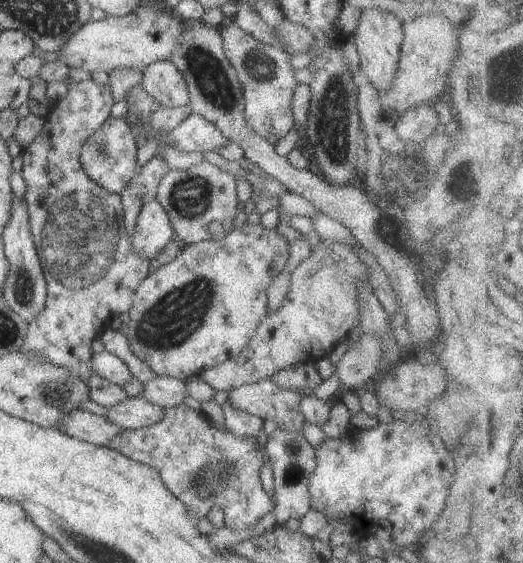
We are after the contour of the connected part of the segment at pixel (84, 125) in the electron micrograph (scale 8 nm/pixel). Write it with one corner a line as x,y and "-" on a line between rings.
92,79
84,82
72,80
66,96
53,104
43,118
40,134
20,155
24,165
20,174
26,184
23,200
26,200
30,214
29,229
47,284
45,307
28,325
21,350
38,354
46,362
66,368
70,376
78,376
78,380
90,378
88,361
93,353
90,348
92,340
100,338
102,332
111,328
112,316
130,312
136,290
153,271
152,260
142,260
132,248
132,236
128,236
124,226
121,196
98,186
86,175
79,162
81,147
110,116
113,104
110,85
98,85

